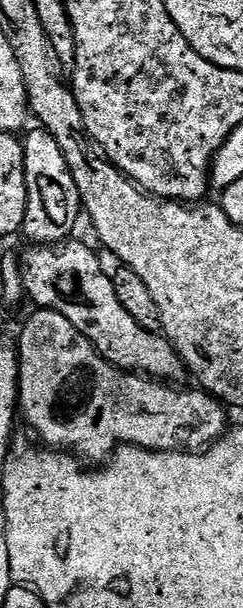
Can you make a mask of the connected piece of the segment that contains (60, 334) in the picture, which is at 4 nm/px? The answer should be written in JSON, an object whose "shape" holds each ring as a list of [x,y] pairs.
{"shape":[[[38,308],[27,318],[26,329],[16,340],[16,348],[20,353],[21,419],[23,416],[27,426],[46,443],[43,445],[51,449],[70,450],[73,444],[82,444],[87,465],[105,464],[119,446],[144,448],[148,452],[194,454],[227,431],[227,409],[209,392],[181,392],[178,389],[181,387],[115,368],[95,350],[88,338],[84,338],[84,334],[80,334],[80,330],[76,330],[76,326],[72,326],[72,322],[68,322],[68,318],[47,308]]]}

